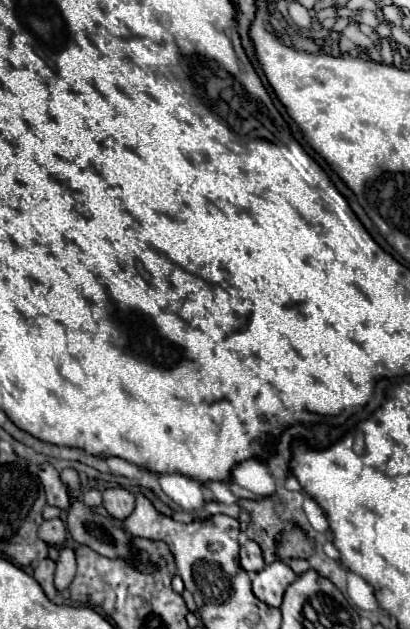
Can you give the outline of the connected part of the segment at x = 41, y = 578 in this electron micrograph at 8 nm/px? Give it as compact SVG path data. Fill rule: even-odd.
M43 559L43 561L39 561L37 565L35 565L35 573L33 573L33 577L37 579L37 583L41 585L41 589L45 591L45 595L49 597L49 599L53 599L55 597L55 587L53 587L53 573L55 573L55 563L51 561L51 559Z

